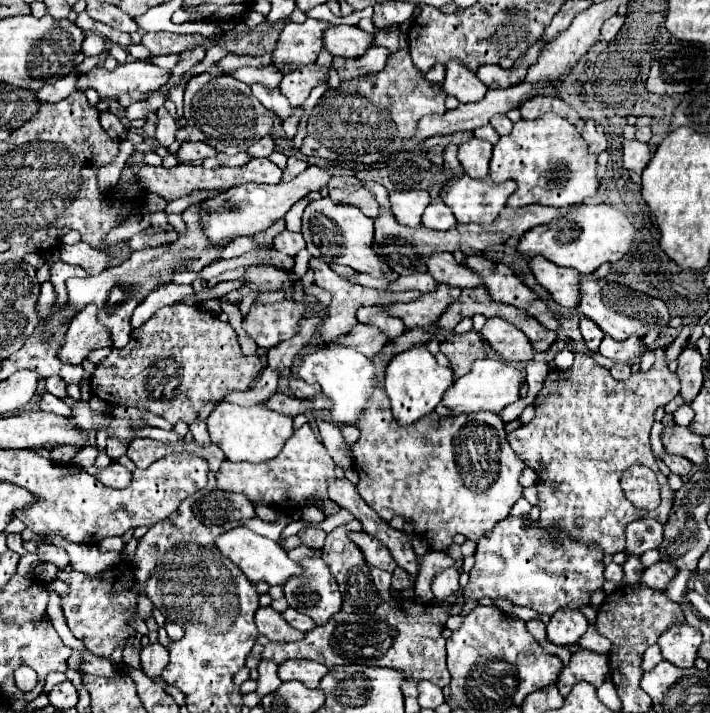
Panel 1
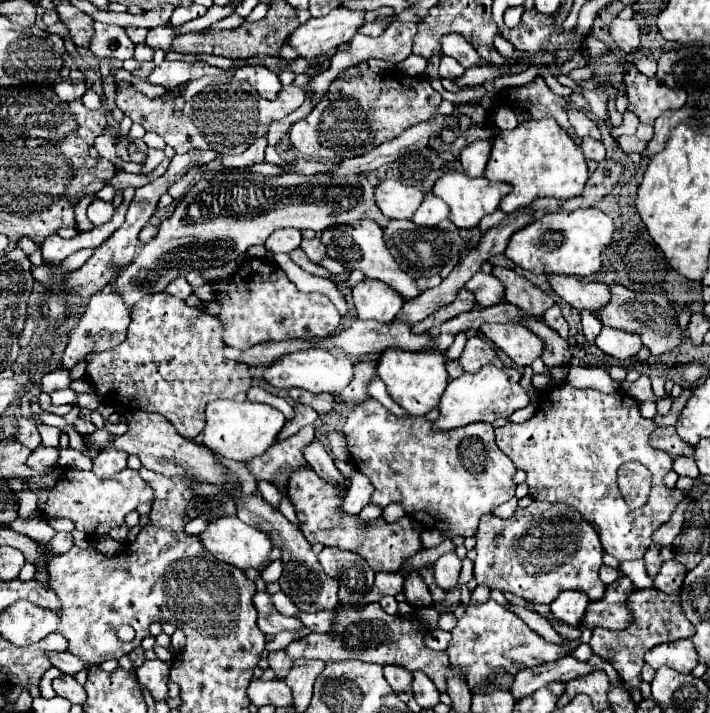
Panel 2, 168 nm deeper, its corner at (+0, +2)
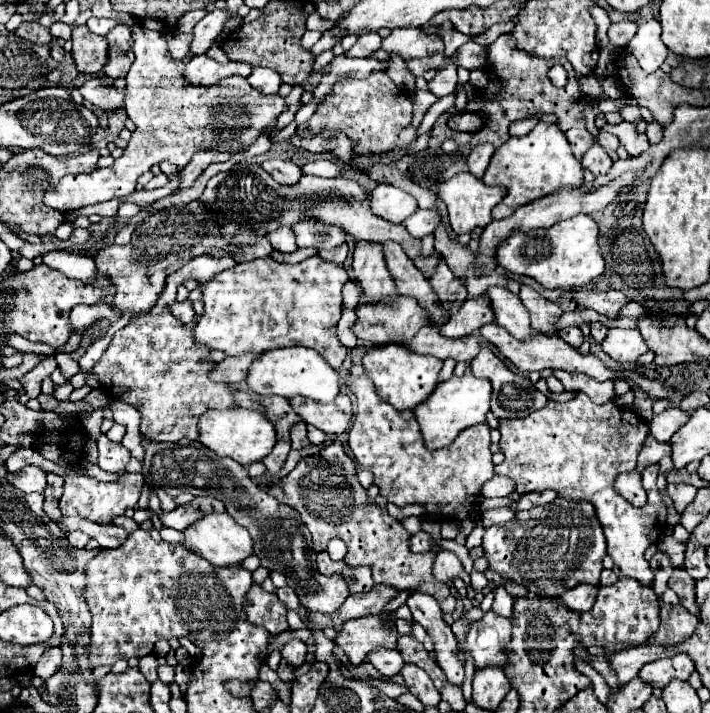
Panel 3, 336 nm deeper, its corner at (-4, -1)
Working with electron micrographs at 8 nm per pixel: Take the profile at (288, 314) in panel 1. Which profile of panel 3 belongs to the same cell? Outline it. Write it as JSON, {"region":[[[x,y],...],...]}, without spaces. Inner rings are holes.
{"region":[[[318,255],[296,263],[286,265],[278,263],[272,257],[262,257],[246,263],[238,263],[232,269],[222,271],[208,283],[200,285],[202,289],[202,301],[204,301],[204,315],[196,323],[194,333],[196,341],[202,345],[208,345],[210,349],[220,349],[226,355],[242,355],[242,353],[266,353],[270,349],[278,347],[290,347],[290,345],[304,345],[312,347],[334,367],[342,369],[342,363],[348,355],[348,349],[338,341],[336,337],[336,323],[342,313],[342,285],[350,281],[350,275],[342,265],[326,263]]]}

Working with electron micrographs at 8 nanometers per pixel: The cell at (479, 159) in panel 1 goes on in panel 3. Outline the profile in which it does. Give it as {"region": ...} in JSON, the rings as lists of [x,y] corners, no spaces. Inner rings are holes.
{"region":[[[484,143],[484,145],[478,145],[478,147],[472,149],[472,153],[468,155],[466,163],[468,163],[468,169],[470,169],[470,173],[474,177],[480,179],[484,175],[486,167],[488,167],[488,163],[492,159],[492,153],[494,153],[494,147],[490,143]]]}

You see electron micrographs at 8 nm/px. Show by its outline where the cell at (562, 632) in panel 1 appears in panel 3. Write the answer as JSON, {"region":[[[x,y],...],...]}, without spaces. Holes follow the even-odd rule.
{"region":[[[578,585],[576,589],[568,589],[566,593],[562,593],[562,597],[558,597],[558,599],[570,611],[584,613],[584,611],[592,609],[596,593],[598,593],[598,587],[594,587],[594,585]]]}

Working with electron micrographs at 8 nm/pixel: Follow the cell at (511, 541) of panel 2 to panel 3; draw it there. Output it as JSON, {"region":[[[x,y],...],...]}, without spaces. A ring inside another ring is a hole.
{"region":[[[556,497],[552,503],[516,513],[516,517],[504,525],[488,527],[482,549],[490,571],[510,583],[524,583],[524,587],[536,595],[554,599],[582,583],[600,585],[606,539],[590,503]]]}

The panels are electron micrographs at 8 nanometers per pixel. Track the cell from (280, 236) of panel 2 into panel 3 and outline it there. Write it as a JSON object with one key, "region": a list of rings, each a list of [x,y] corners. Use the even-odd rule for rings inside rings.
{"region":[[[280,227],[280,229],[272,231],[272,233],[268,233],[268,241],[272,243],[272,247],[276,251],[282,251],[282,253],[292,253],[292,251],[298,249],[294,231],[290,227]]]}

